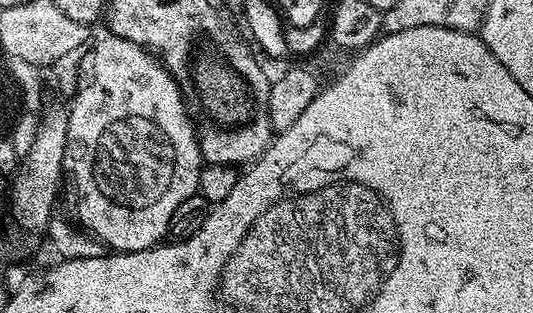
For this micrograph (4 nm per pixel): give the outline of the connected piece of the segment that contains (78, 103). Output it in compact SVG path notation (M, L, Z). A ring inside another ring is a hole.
M139 49L128 51L130 52L127 53L126 57L94 58L95 54L90 51L83 56L78 89L68 105L68 139L64 143L64 163L62 164L64 197L66 193L66 205L70 208L71 213L69 216L71 218L78 217L77 224L86 233L101 242L107 250L115 253L144 251L159 244L168 234L169 220L172 219L172 213L176 207L179 207L184 199L198 193L198 180L204 164L202 152L198 146L195 122L186 111L186 102L182 100L182 92L178 90L178 85L174 82L174 77L169 69L153 53Z

